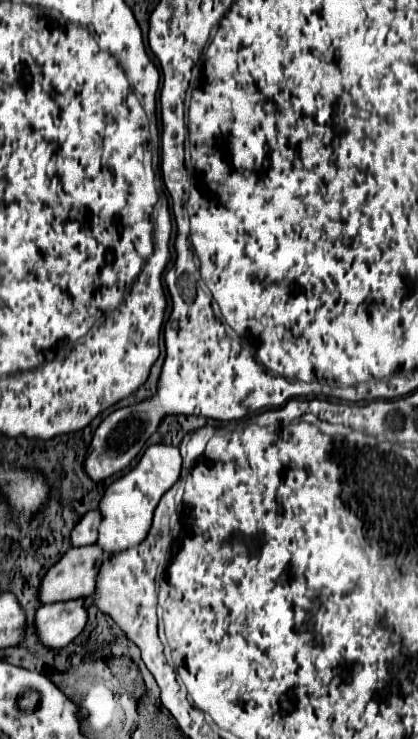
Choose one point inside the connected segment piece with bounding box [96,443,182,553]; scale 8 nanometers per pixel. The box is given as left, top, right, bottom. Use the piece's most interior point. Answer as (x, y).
(127, 506)

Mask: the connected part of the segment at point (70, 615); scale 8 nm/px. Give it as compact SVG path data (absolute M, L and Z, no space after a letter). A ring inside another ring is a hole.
M80 599L42 605L34 617L38 643L46 649L66 647L86 625L86 609Z

